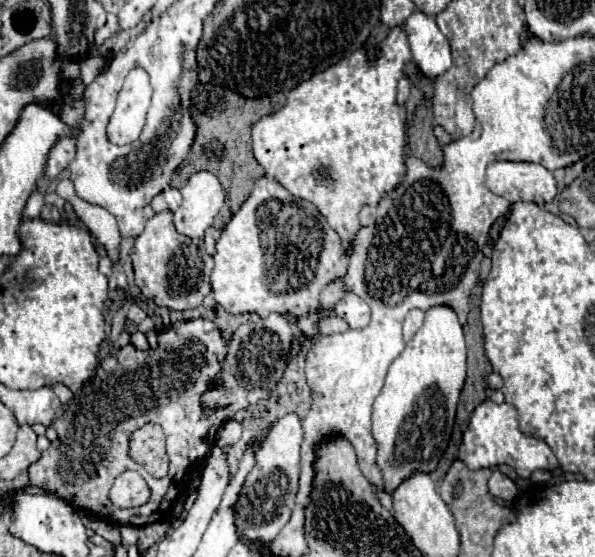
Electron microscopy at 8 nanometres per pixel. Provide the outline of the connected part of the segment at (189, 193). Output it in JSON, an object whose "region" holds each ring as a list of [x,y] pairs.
{"region":[[[196,172],[190,176],[190,180],[186,182],[186,186],[180,192],[184,196],[184,202],[174,212],[176,230],[188,238],[204,238],[204,232],[212,226],[216,214],[224,206],[224,190],[222,190],[218,178],[212,172]]]}

